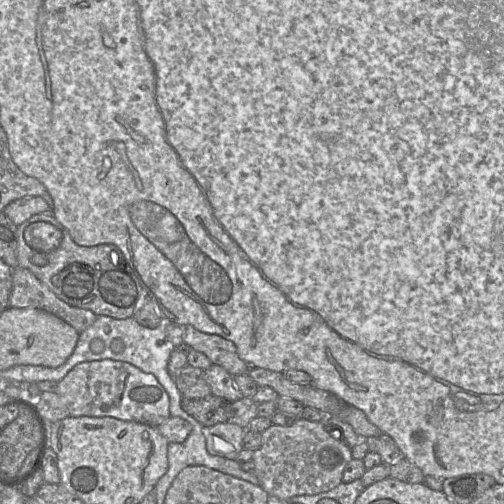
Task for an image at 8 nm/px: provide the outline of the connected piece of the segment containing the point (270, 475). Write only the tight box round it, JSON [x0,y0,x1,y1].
[252,417,353,501]

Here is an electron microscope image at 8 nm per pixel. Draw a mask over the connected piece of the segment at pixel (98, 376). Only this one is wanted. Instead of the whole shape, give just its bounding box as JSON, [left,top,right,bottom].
[55,359,170,426]

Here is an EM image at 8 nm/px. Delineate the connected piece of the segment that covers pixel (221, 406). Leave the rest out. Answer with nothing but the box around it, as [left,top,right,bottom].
[181,394,230,428]

